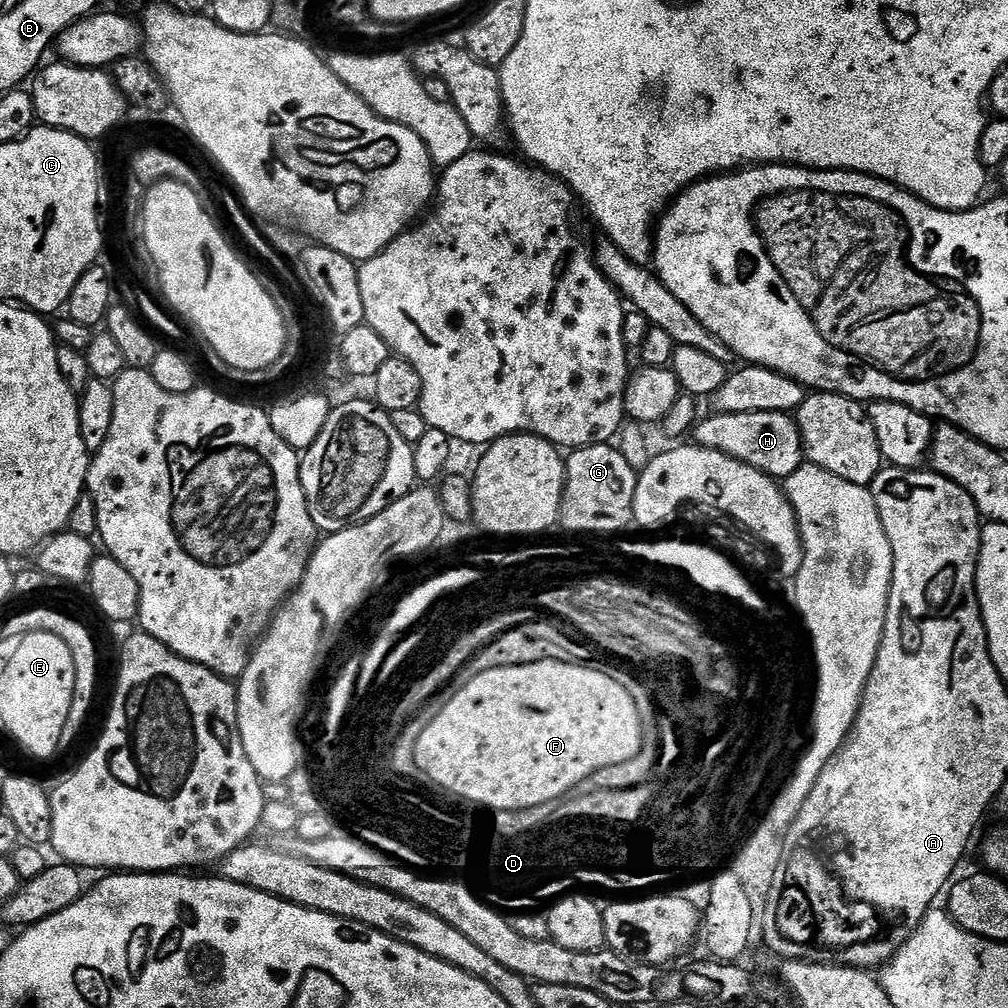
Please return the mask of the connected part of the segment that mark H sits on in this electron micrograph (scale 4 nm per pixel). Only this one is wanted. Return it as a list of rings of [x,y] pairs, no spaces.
[[[755,412],[754,414],[708,414],[695,425],[695,443],[701,448],[717,448],[722,454],[734,458],[743,464],[754,466],[758,471],[765,472],[767,476],[783,482],[794,470],[805,463],[804,443],[800,440],[800,427],[795,419],[786,412]]]

